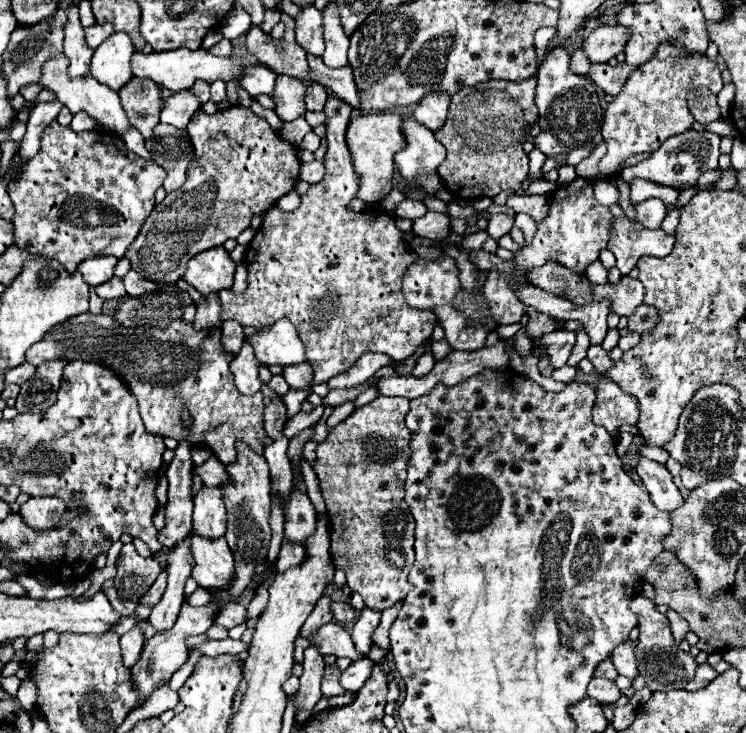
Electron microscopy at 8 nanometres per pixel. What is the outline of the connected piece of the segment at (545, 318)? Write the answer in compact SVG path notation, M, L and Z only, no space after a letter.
M526 307L526 313L530 317L530 323L528 323L528 337L534 337L536 333L550 333L554 329L558 329L552 321L550 315L544 315L532 307Z

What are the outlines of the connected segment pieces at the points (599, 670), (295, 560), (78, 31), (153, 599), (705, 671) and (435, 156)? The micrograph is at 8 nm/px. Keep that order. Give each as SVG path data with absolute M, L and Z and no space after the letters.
M604 659L604 661L602 661L598 667L596 667L594 677L606 677L606 679L614 681L614 679L618 677L618 673L616 673L616 669L614 669L612 661L610 661L610 659Z
M284 541L282 543L282 549L280 549L280 555L278 555L278 561L276 561L276 571L282 573L286 571L288 567L296 567L300 563L304 563L304 545L300 543L294 543L294 541Z
M70 5L66 9L66 15L68 15L68 23L64 25L64 55L70 59L68 75L82 77L90 73L88 67L94 51L88 47L84 39L84 27L80 25L80 19L78 19L78 7Z
M166 571L160 573L160 577L154 581L154 585L148 589L148 593L138 601L140 605L148 605L148 607L154 607L160 603L162 595L164 595L164 589L166 589Z
M704 663L704 665L698 665L698 669L696 669L696 675L694 675L694 679L684 687L684 689L688 689L688 691L696 691L696 689L700 689L700 687L704 687L704 685L708 685L714 677L716 677L718 673L708 665L708 663Z
M406 117L402 123L402 133L406 147L394 155L394 165L400 169L402 177L418 187L416 175L428 175L438 169L446 157L446 149L436 141L434 133L420 125L414 117Z

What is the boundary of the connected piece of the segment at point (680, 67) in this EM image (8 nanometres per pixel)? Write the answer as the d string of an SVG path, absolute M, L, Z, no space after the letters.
M668 41L660 43L654 57L632 73L622 93L608 105L604 113L602 137L608 143L608 151L598 163L600 173L604 177L616 175L620 173L618 167L626 157L634 153L652 153L668 137L688 131L694 123L694 117L686 107L688 91L704 87L712 93L720 93L722 85L724 83L716 61L710 61L704 53L688 55L684 53L684 49Z

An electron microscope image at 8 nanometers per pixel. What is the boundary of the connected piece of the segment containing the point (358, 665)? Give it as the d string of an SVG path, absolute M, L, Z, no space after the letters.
M360 659L360 661L352 661L350 667L346 671L342 671L342 677L340 677L340 685L350 691L350 693L356 693L358 689L362 689L364 681L370 677L372 673L372 661L366 661L366 659Z

